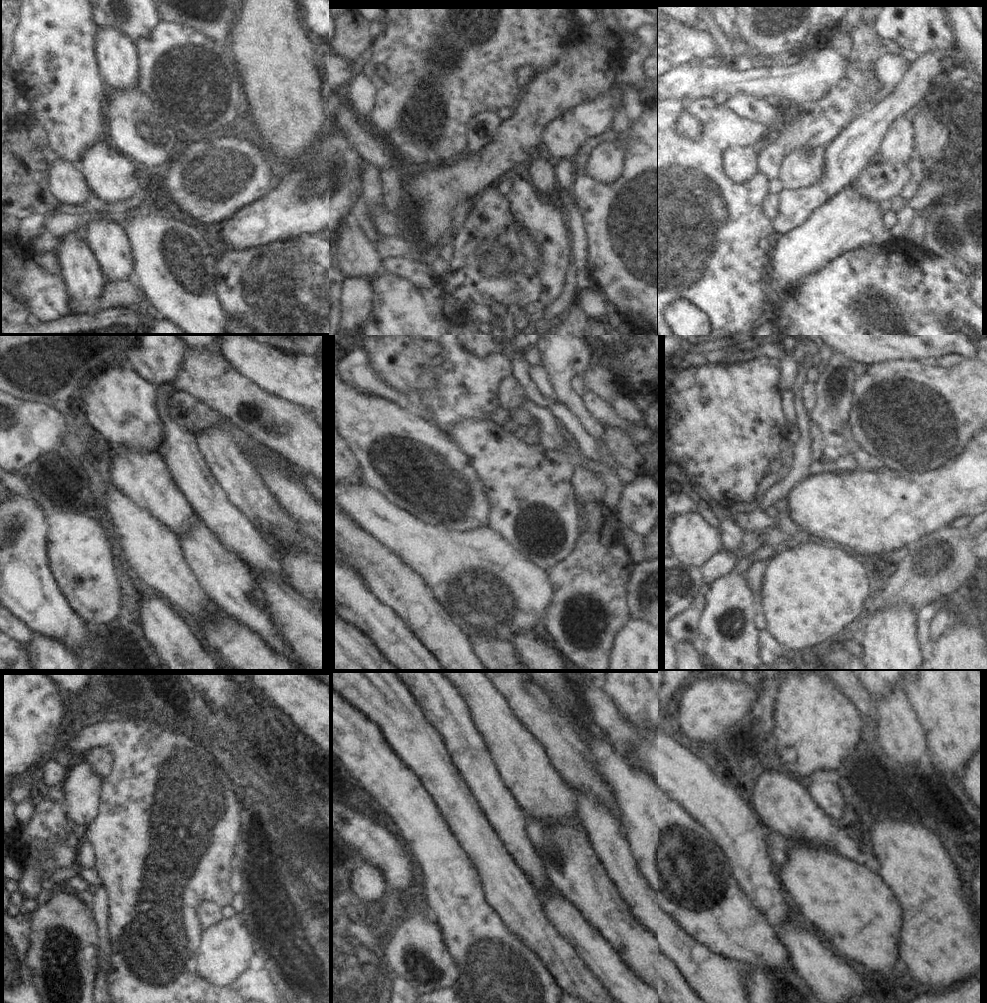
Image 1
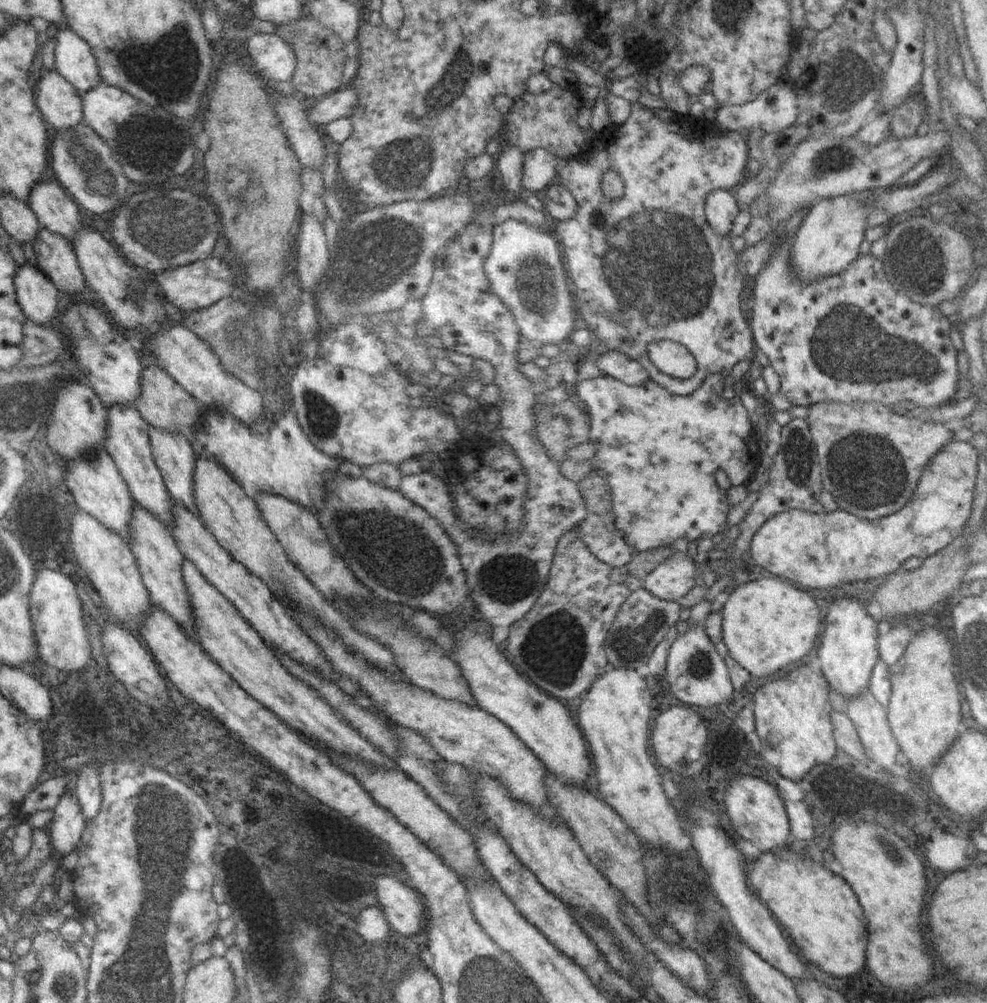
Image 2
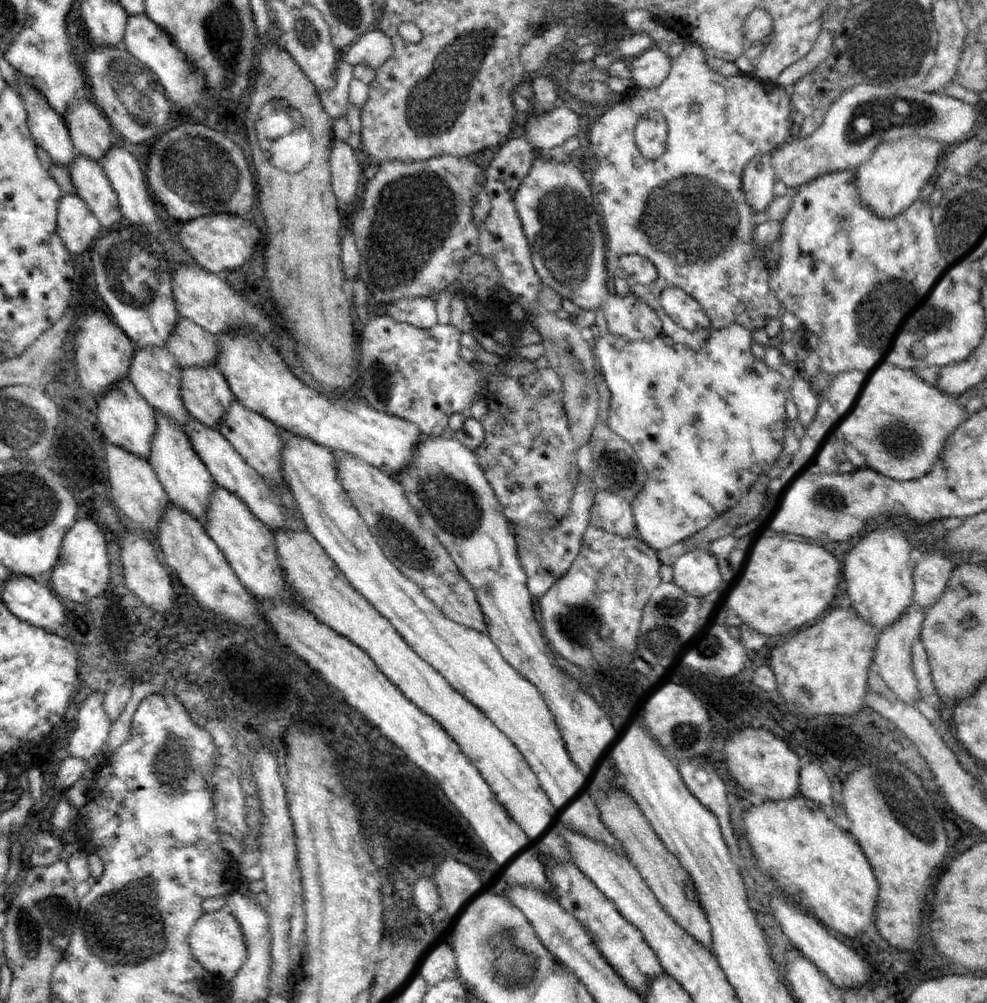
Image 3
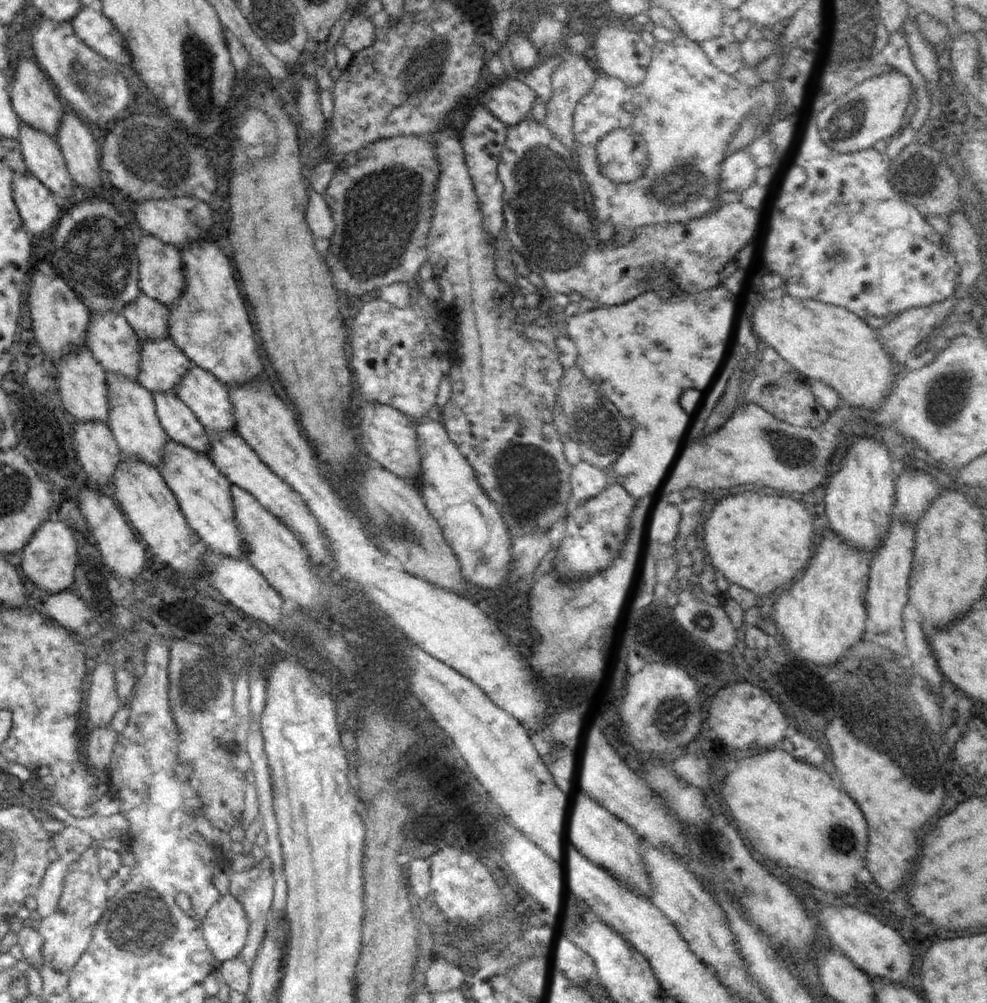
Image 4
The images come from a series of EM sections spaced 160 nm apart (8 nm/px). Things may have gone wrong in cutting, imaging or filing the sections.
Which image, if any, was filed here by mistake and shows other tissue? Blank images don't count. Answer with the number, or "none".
none

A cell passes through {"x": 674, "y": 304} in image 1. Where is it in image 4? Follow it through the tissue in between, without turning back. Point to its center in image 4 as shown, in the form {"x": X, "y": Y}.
{"x": 643, "y": 352}

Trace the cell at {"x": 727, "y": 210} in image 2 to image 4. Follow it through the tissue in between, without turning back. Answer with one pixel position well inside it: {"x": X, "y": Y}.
{"x": 738, "y": 173}

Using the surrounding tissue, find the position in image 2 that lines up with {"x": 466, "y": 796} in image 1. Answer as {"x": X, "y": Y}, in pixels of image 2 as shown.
{"x": 450, "y": 829}

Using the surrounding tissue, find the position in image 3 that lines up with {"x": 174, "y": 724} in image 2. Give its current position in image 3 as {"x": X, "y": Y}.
{"x": 201, "y": 662}

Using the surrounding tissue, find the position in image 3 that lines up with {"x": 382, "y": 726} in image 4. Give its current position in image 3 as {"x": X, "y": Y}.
{"x": 395, "y": 740}

